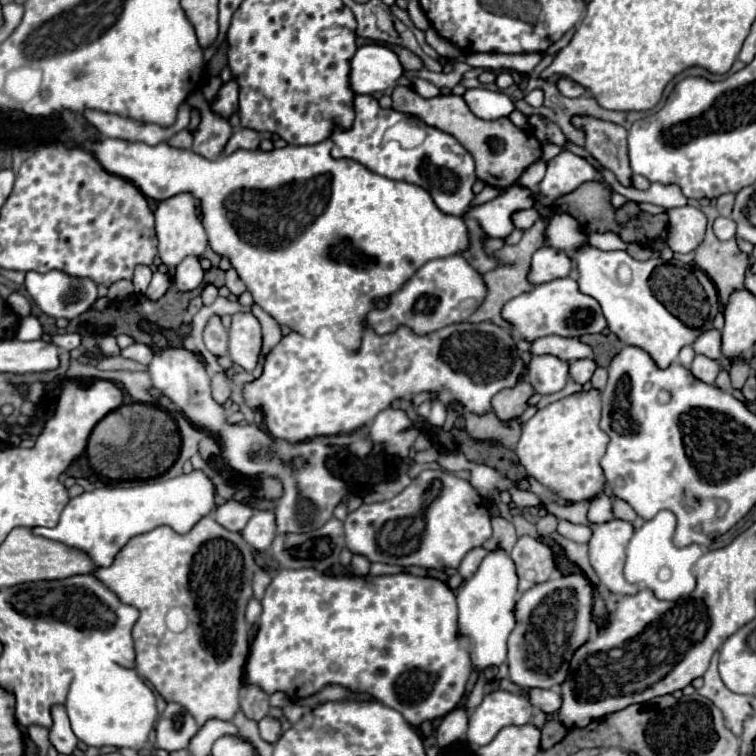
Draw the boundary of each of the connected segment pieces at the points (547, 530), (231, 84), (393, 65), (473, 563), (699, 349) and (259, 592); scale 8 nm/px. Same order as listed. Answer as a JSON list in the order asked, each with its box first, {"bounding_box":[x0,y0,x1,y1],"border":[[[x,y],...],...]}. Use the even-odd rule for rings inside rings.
[{"bounding_box":[537,514,557,536],"border":[[[547,514],[547,516],[543,516],[543,518],[539,518],[537,520],[537,532],[541,534],[541,536],[547,536],[547,534],[551,534],[555,528],[557,528],[557,516],[553,516],[553,514]]]},{"bounding_box":[211,78,239,120],"border":[[[231,78],[219,88],[215,100],[211,102],[211,112],[229,120],[237,110],[239,110],[239,86],[237,80]]]},{"bounding_box":[349,44,403,94],"border":[[[383,44],[361,46],[351,58],[349,86],[355,94],[375,94],[397,84],[403,68],[393,50]]]},{"bounding_box":[457,548,487,580],"border":[[[473,548],[473,550],[463,558],[463,562],[461,562],[461,566],[457,568],[457,572],[459,572],[465,580],[469,580],[469,578],[477,572],[477,568],[479,568],[481,560],[485,558],[485,554],[487,554],[487,550],[483,550],[483,548]]]},{"bounding_box":[693,328,721,360],"border":[[[715,328],[707,330],[693,342],[693,350],[695,354],[703,354],[703,356],[719,360],[721,358],[721,332]]]},{"bounding_box":[253,568,271,600],"border":[[[257,568],[257,570],[255,570],[255,576],[253,576],[253,592],[255,592],[255,598],[257,598],[257,600],[263,598],[263,592],[265,592],[265,588],[269,586],[269,582],[271,582],[269,572],[263,570],[263,568]]]}]

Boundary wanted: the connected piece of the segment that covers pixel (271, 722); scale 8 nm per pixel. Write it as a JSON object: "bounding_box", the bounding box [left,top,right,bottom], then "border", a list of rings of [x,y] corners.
{"bounding_box":[259,716,283,744],"border":[[[269,716],[259,722],[259,730],[261,730],[261,738],[263,738],[265,742],[269,742],[269,744],[275,744],[275,742],[281,738],[281,734],[283,734],[279,720],[269,718]]]}

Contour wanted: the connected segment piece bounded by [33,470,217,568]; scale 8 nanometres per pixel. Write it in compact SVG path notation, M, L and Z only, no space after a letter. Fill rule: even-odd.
M193 470L171 480L155 480L131 488L103 486L71 498L55 528L33 528L33 534L61 542L67 548L81 550L95 562L95 566L107 568L115 562L115 554L119 554L133 536L145 534L163 524L171 526L179 534L191 532L201 518L215 512L215 496L215 484L203 470Z

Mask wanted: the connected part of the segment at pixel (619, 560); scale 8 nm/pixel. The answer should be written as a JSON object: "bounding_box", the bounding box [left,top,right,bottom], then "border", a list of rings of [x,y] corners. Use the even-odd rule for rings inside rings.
{"bounding_box":[589,520,639,594],"border":[[[611,520],[605,524],[593,524],[593,536],[589,540],[589,558],[601,582],[615,594],[637,594],[639,588],[629,584],[623,576],[625,550],[635,532],[633,524],[623,520]]]}

